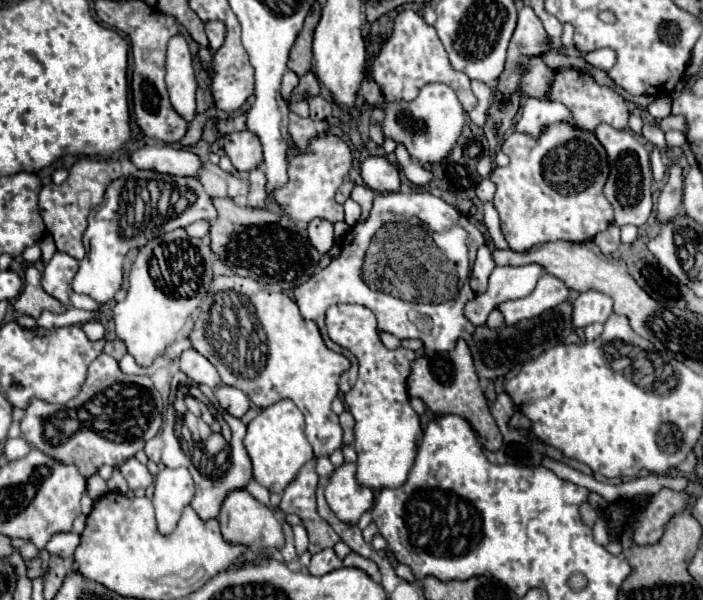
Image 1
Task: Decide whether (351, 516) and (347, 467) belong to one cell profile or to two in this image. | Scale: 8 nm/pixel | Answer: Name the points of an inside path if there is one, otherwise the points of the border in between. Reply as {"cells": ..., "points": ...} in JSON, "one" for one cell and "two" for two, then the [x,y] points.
{"cells":"one","points":[[335,500]]}

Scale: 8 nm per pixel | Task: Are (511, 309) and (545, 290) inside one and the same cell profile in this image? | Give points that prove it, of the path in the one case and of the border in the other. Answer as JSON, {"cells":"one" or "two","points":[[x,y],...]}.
{"cells":"one","points":[[524,302]]}

